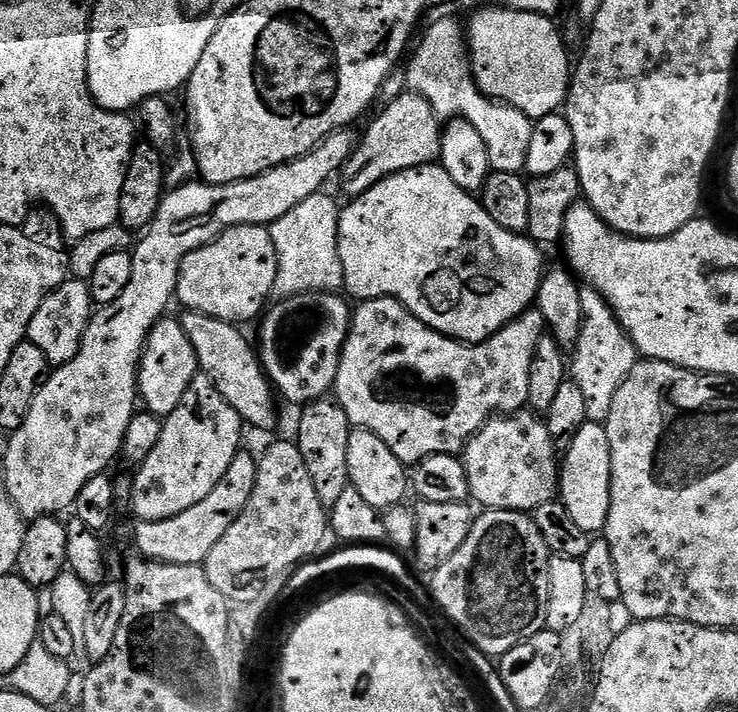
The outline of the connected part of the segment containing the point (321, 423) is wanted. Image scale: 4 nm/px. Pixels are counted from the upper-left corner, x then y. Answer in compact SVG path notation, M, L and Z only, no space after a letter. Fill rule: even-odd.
M332 398L314 400L303 405L301 412L304 413L300 416L300 429L294 435L294 443L302 450L302 459L306 462L310 479L314 481L318 502L330 510L350 486L350 469L346 457L353 427L346 418L346 410L342 410L342 406Z

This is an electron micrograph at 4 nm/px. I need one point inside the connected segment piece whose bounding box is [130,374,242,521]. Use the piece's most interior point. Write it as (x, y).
(199, 440)

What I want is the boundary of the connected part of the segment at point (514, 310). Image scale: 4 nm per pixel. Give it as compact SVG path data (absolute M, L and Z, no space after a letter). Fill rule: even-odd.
M439 163L424 164L421 168L411 168L395 172L384 180L379 180L369 192L361 196L349 199L340 209L340 221L338 222L338 258L342 258L342 274L344 275L343 291L353 301L376 300L380 296L391 296L393 300L402 302L424 324L428 324L436 332L444 336L450 336L465 344L481 344L488 340L498 330L505 328L512 320L517 320L524 312L529 311L536 304L536 295L540 289L540 281L544 279L546 265L541 245L534 243L527 235L510 230L502 230L494 218L485 210L483 203L473 193L462 190L450 178L448 171Z

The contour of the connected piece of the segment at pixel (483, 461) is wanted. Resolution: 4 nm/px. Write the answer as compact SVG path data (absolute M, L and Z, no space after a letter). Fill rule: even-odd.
M521 410L515 414L497 415L495 418L489 420L487 424L484 424L482 427L480 427L479 430L477 430L477 432L474 433L474 435L470 438L470 442L467 444L467 446L465 446L462 453L464 469L468 475L468 481L470 482L470 490L468 491L469 497L471 497L471 499L475 501L477 505L480 503L481 505L479 507L484 510L510 510L511 512L526 512L529 514L535 512L538 506L542 506L546 502L557 499L560 490L561 465L558 463L558 454L556 458L555 447L557 448L557 445L552 439L548 425L543 419L541 419L539 415L533 414L528 410Z

